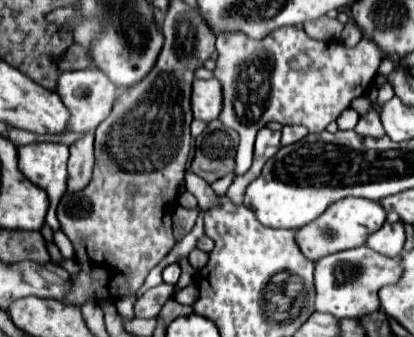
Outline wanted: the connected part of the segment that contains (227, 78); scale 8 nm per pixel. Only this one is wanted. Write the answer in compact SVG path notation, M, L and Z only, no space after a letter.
M279 28L267 34L263 40L251 40L243 32L223 32L217 36L217 68L215 78L223 84L223 112L221 122L239 132L239 154L235 156L233 174L245 174L253 162L255 134L271 120L279 124L301 124L309 132L323 132L325 126L349 108L349 104L367 94L377 76L381 54L377 46L363 38L355 48L345 48L339 42L311 40L301 28Z

